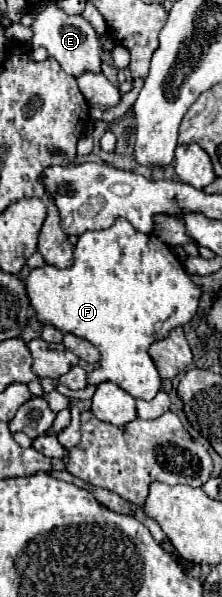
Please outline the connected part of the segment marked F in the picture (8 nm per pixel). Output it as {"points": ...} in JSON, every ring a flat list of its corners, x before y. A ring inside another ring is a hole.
{"points":[[118,218,110,228,84,232,78,238,74,264,70,268,58,270,56,266,46,264,42,268,30,270,26,278,26,294,42,326,52,324,60,332,76,334,100,350,100,366,88,374,88,384,94,386,110,380,134,398,152,400,160,390,162,380,152,358,148,356,148,346,154,340,168,336,172,328,186,324,196,314,200,288,190,280,178,256,158,236,138,232,128,220]]}

